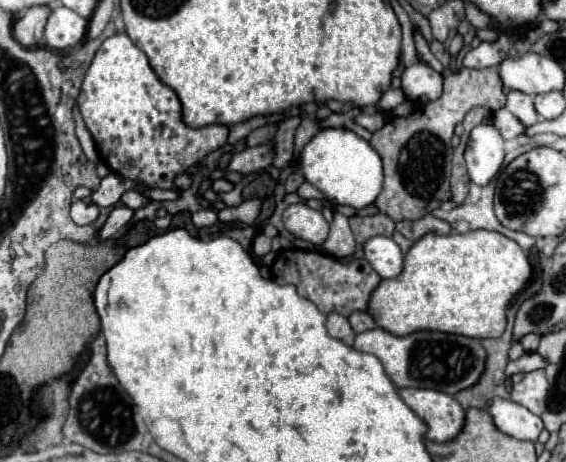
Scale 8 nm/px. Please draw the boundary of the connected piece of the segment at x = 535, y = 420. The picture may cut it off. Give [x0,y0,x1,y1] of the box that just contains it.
[488,398,544,442]

